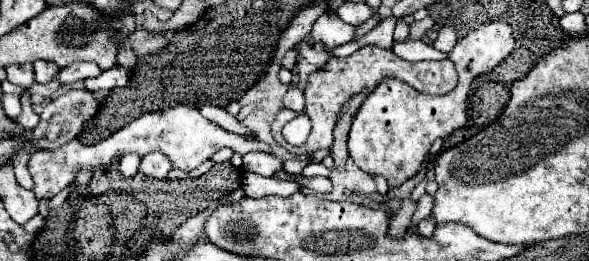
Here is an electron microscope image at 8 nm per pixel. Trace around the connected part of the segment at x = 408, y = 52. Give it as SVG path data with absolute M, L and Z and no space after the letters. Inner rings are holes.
M395 41L393 51L403 57L403 59L411 59L411 61L423 61L423 59L445 59L447 53L437 51L435 47L423 43L423 41Z

